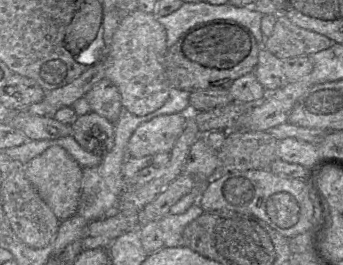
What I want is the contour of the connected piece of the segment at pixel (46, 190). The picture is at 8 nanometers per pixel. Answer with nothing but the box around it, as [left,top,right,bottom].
[24,146,82,221]

